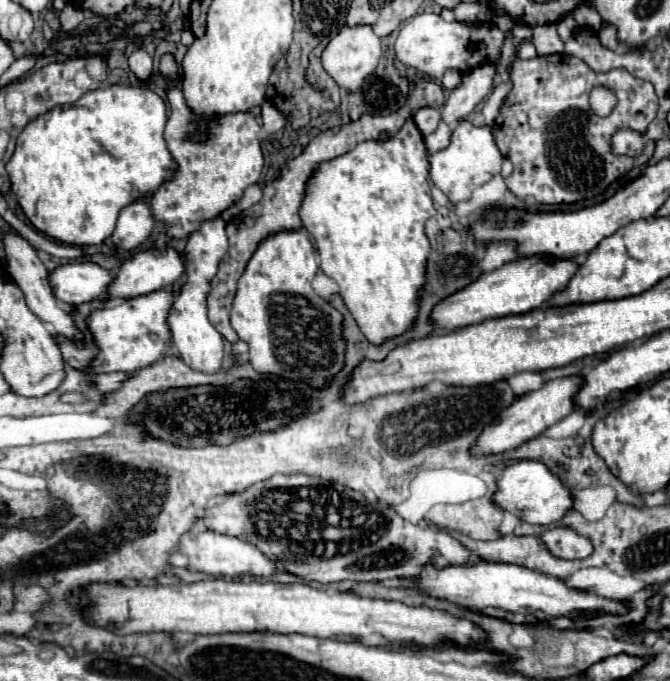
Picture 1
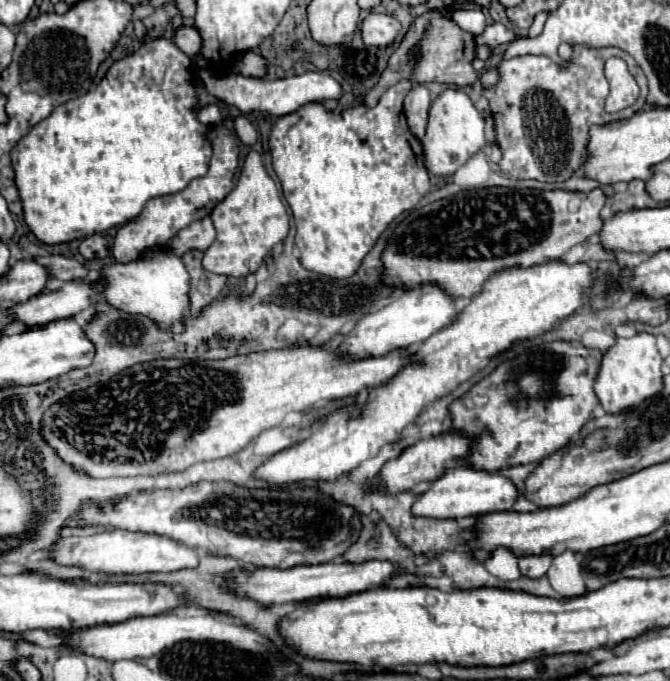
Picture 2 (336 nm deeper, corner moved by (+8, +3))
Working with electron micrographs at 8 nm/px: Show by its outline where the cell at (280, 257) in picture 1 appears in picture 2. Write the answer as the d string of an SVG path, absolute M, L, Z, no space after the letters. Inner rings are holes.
M256 151L246 155L240 179L232 193L220 201L210 219L216 227L216 241L204 251L202 267L210 273L224 273L234 277L246 277L264 263L264 257L272 253L274 243L280 243L288 235L288 213L278 197L276 183L266 173L262 159Z

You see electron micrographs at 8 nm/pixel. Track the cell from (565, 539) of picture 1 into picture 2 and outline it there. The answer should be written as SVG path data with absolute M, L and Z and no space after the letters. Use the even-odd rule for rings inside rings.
M524 555L518 559L520 573L530 579L538 579L546 575L550 563L552 563L552 555Z

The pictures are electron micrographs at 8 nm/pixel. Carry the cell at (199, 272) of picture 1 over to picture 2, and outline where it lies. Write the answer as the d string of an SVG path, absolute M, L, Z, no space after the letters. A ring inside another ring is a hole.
M158 251L152 257L130 261L130 263L110 263L98 271L98 281L102 285L102 297L108 305L134 313L146 315L156 321L164 331L182 333L182 317L188 313L188 273L178 255L168 251Z

